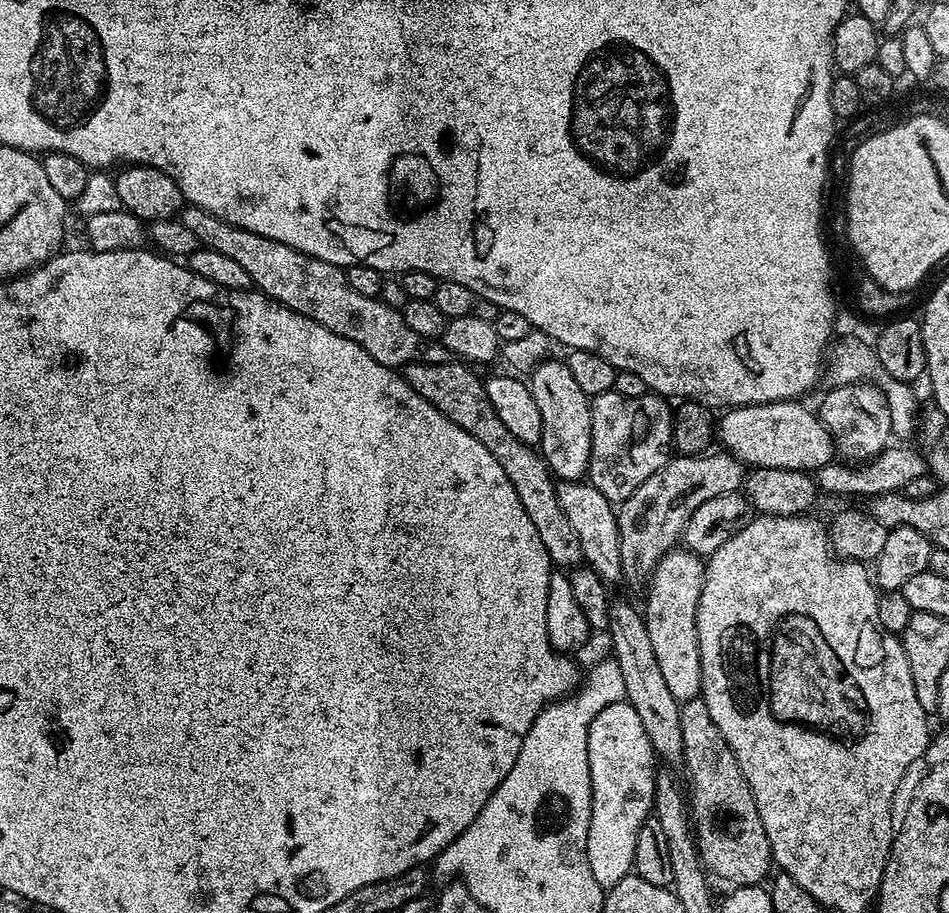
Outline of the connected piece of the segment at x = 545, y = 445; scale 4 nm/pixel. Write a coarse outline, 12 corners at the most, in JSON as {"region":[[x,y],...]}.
{"region":[[563,359],[530,374],[538,451],[557,481],[584,480],[592,402]]}

